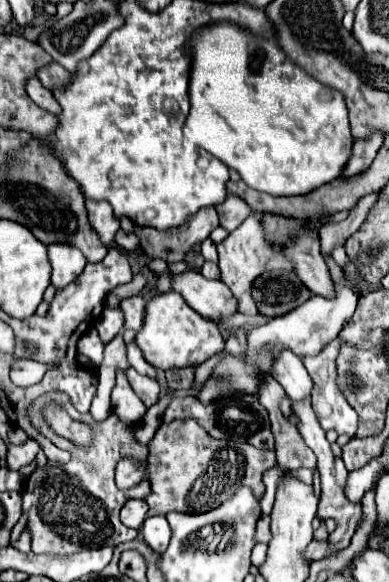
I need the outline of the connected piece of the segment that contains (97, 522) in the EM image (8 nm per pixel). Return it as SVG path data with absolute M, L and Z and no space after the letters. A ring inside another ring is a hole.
M67 409L69 415L77 421L91 423L95 429L93 447L75 449L75 455L69 463L51 463L45 467L35 467L35 471L27 477L23 489L23 513L27 513L27 529L31 533L31 551L33 553L55 553L55 555L71 555L81 551L83 547L99 547L99 545L119 545L123 541L131 541L137 537L137 531L125 527L119 521L119 511L129 499L145 499L151 491L149 483L143 481L129 491L119 491L115 485L115 465L117 459L129 455L135 459L147 457L147 447L141 445L133 435L131 423L121 423L117 415L111 415L105 421L95 421L91 413L77 413L75 409Z

